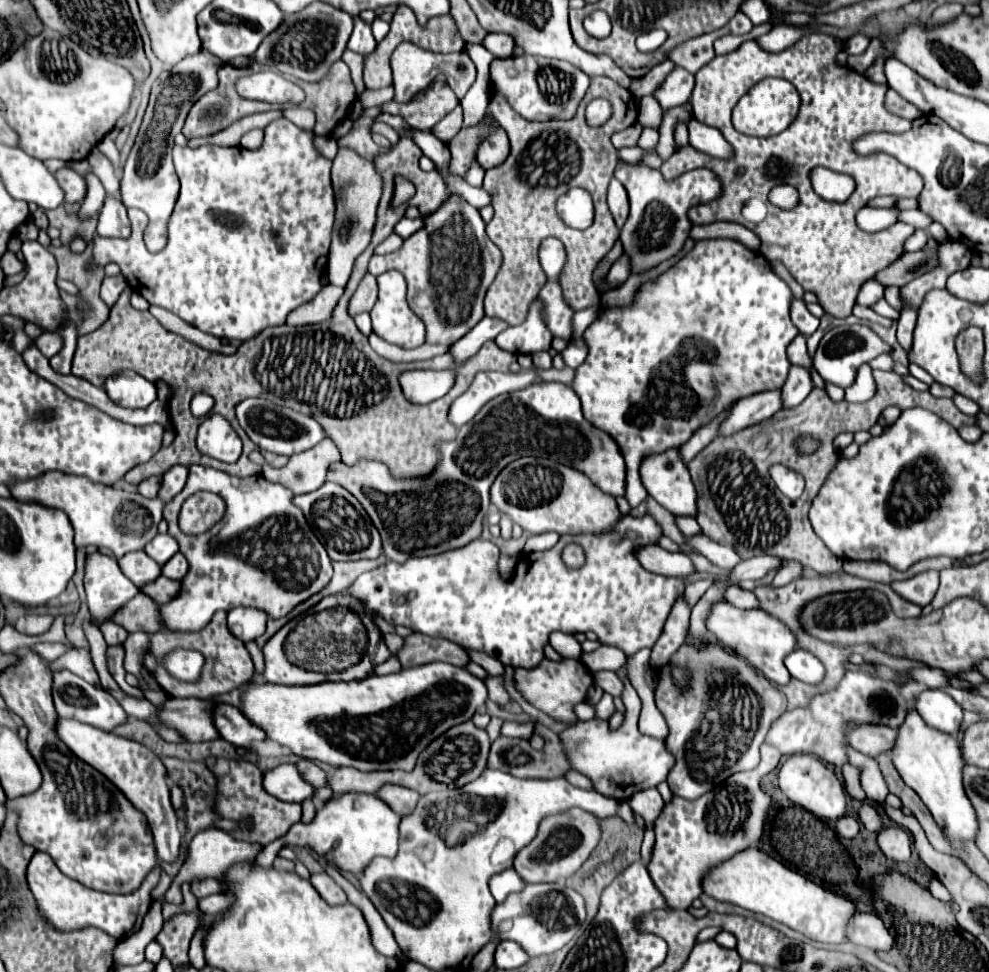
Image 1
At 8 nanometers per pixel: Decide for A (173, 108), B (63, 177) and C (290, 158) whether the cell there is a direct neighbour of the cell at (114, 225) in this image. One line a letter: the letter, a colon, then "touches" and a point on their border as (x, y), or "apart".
A: touches (122, 201)
B: apart
C: touches (119, 237)

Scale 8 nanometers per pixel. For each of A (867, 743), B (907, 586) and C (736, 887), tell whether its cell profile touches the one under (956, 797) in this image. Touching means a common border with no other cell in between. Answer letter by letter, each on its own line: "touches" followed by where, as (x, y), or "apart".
A: touches (894, 740)
B: apart
C: apart

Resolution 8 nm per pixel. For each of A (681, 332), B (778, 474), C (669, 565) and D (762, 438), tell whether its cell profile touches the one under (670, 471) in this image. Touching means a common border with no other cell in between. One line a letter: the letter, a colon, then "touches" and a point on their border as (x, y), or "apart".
A: touches (642, 461)
B: apart
C: apart
D: touches (695, 489)

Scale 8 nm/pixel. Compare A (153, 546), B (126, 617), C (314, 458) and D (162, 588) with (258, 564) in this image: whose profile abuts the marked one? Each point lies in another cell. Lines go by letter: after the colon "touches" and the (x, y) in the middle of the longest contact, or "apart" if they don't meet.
A: touches (175, 539)
B: touches (161, 618)
C: touches (277, 483)
D: touches (174, 597)

